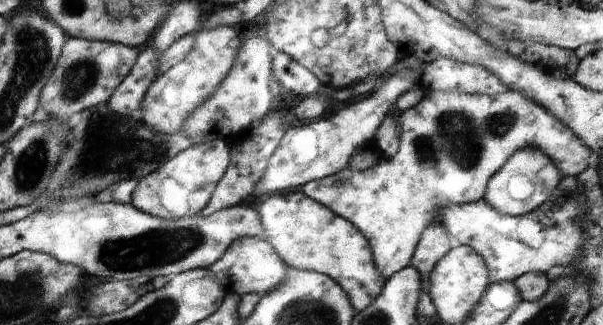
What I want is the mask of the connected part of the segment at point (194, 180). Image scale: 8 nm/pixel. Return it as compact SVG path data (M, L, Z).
M219 138L212 142L193 144L170 159L158 172L139 180L136 189L132 192L130 204L148 215L168 220L201 214L211 202L216 187L227 174L230 166L228 140Z

